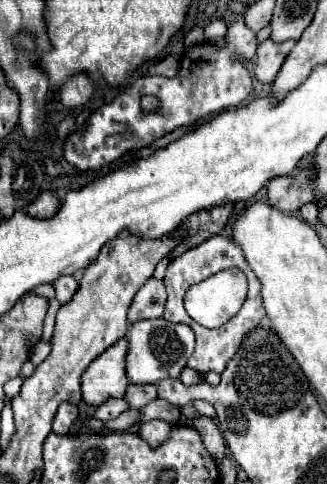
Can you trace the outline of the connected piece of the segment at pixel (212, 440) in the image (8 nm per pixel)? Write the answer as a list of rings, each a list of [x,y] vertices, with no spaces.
[[[194,417],[194,429],[202,435],[202,441],[204,441],[204,447],[206,451],[214,457],[216,463],[220,463],[224,459],[224,451],[226,451],[226,445],[224,445],[224,437],[220,433],[220,429],[216,427],[216,423],[208,417]]]

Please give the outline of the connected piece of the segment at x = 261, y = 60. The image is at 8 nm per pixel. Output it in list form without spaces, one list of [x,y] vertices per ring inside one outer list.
[[[266,39],[262,45],[258,45],[258,51],[256,51],[258,59],[256,59],[256,67],[254,67],[254,75],[258,77],[258,81],[272,83],[292,47],[294,47],[294,41],[272,43],[270,39]]]

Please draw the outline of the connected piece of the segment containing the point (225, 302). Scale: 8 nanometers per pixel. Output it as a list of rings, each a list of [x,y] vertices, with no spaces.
[[[224,269],[192,285],[184,297],[184,307],[198,325],[214,329],[236,315],[244,303],[244,295],[244,273],[240,269]]]

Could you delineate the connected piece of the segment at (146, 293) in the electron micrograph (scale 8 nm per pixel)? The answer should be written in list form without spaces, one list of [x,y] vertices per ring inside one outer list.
[[[150,277],[144,287],[136,293],[130,311],[128,311],[128,323],[136,323],[142,319],[158,319],[164,313],[166,305],[166,289],[162,281]]]

